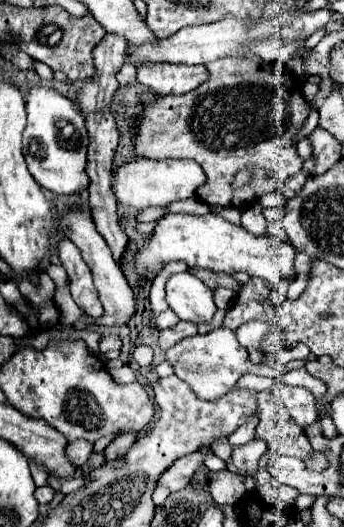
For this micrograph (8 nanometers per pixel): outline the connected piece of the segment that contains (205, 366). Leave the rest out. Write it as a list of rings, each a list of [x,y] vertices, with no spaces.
[[[215,329],[207,335],[195,335],[189,339],[183,339],[181,343],[173,345],[167,351],[167,361],[173,365],[175,375],[179,379],[183,379],[185,383],[189,383],[193,387],[193,391],[197,393],[197,397],[201,399],[219,399],[221,395],[227,395],[233,385],[237,383],[239,377],[243,377],[245,373],[257,373],[257,375],[281,375],[283,373],[283,365],[267,365],[267,363],[251,363],[249,353],[245,347],[239,345],[237,337],[233,331],[229,329]]]

